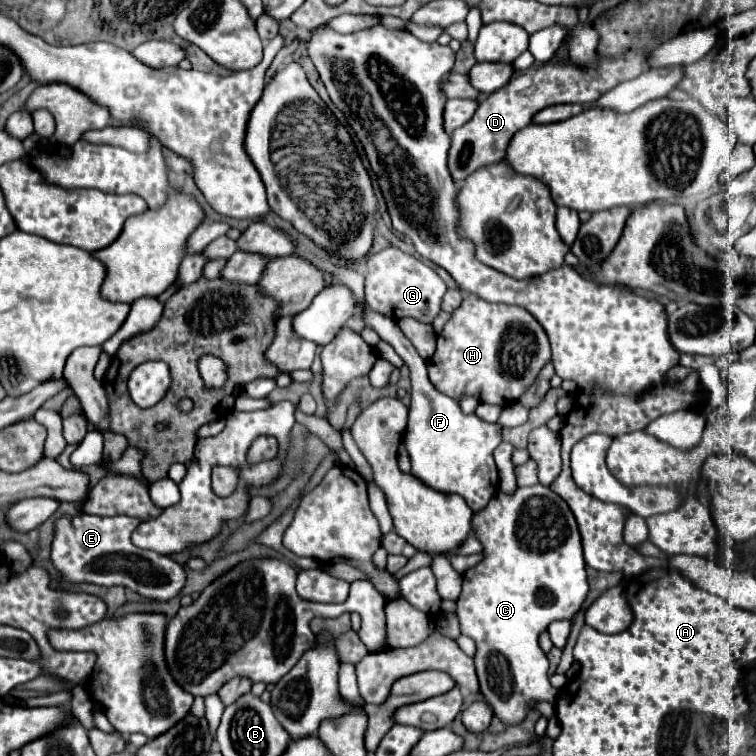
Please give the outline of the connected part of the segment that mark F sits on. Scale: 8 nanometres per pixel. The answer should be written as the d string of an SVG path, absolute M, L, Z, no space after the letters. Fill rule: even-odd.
M367 307L359 315L371 329L379 333L383 341L397 351L397 355L409 367L411 407L409 425L405 431L405 449L411 459L411 475L439 493L461 495L473 513L481 511L499 489L499 473L495 469L493 449L501 443L501 427L497 423L479 419L477 415L461 413L457 401L451 401L451 397L435 391L429 377L423 373L423 359L395 321L379 313L371 313Z

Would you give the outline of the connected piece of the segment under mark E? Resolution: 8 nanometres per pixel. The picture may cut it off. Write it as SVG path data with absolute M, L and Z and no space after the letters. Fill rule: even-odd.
M87 515L83 517L63 517L57 521L55 539L51 545L53 565L61 571L65 581L101 581L101 585L115 587L121 585L125 589L135 591L137 595L149 601L167 603L181 593L185 587L185 569L175 563L171 557L137 549L131 543L131 533L135 525L141 521L135 517L99 517ZM153 589L169 589L169 591L153 591Z

